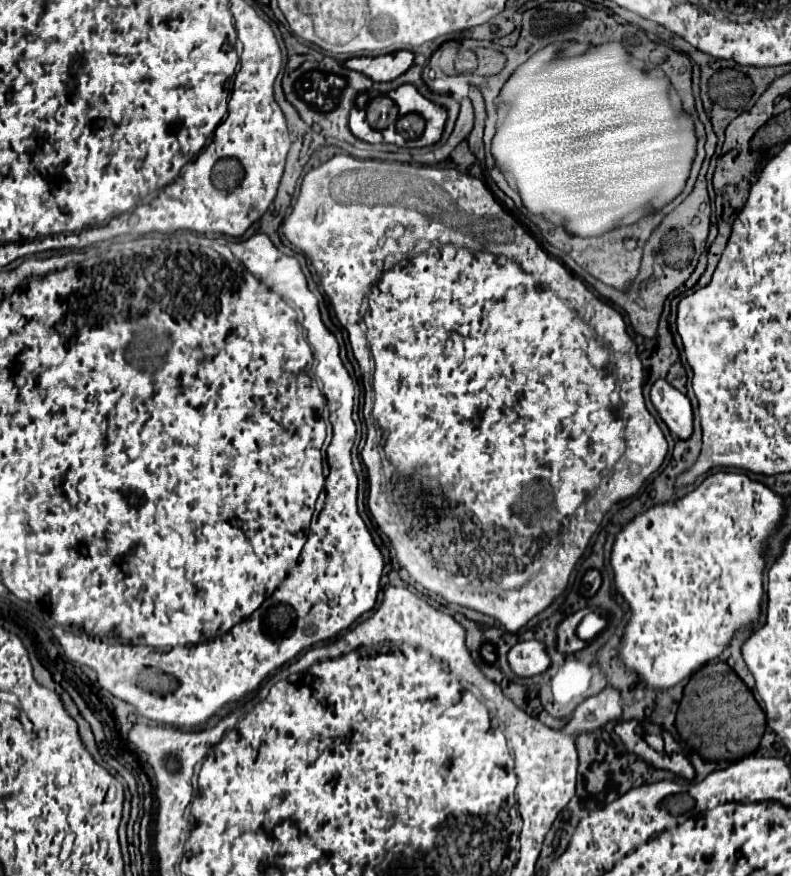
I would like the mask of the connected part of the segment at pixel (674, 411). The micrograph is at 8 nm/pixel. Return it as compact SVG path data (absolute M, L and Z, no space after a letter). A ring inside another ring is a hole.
M658 379L654 381L650 389L650 401L664 419L664 423L670 427L672 433L676 433L680 439L688 439L692 433L692 407L684 393L674 389L668 381Z

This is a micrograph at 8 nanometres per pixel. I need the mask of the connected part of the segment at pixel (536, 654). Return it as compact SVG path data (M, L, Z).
M522 641L508 651L508 665L518 677L534 677L548 669L550 659L546 655L544 643L540 641Z

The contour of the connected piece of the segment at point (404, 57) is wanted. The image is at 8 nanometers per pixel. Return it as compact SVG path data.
M398 51L380 57L352 57L344 61L344 67L358 71L372 81L392 81L402 75L412 65L412 61L414 55L410 51Z

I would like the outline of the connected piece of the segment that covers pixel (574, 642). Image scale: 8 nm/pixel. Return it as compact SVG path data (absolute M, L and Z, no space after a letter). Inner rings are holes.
M580 609L580 611L568 615L566 619L562 619L562 623L558 625L558 631L556 631L556 647L560 653L574 653L574 651L580 651L582 647L586 647L586 641L580 641L574 631L576 631L578 621L590 611L592 609Z

